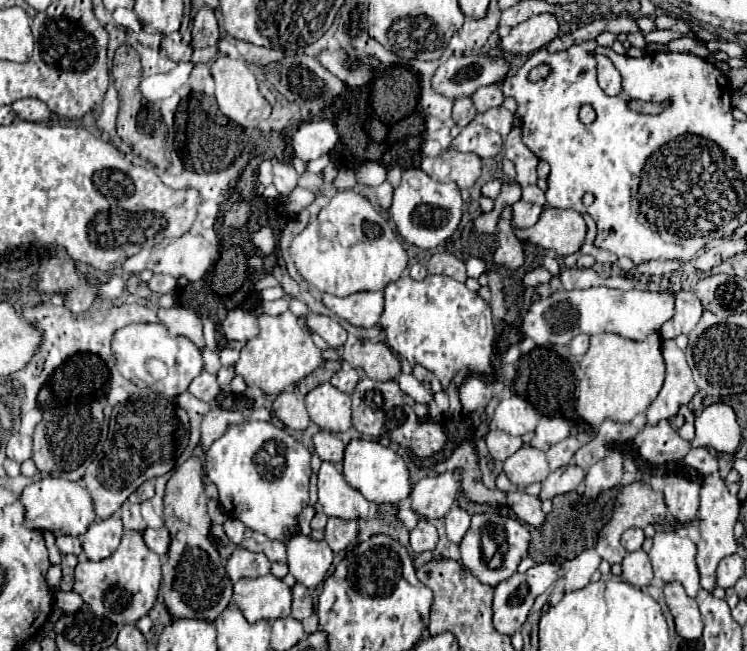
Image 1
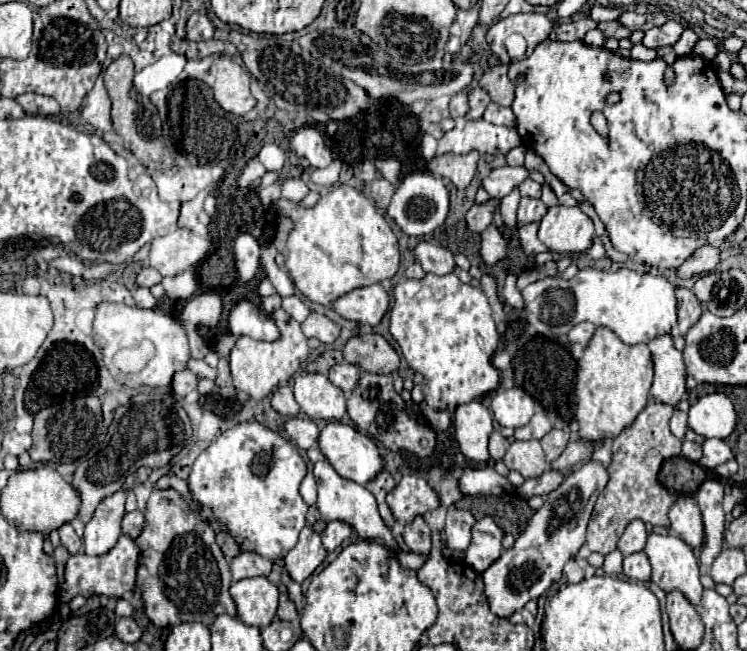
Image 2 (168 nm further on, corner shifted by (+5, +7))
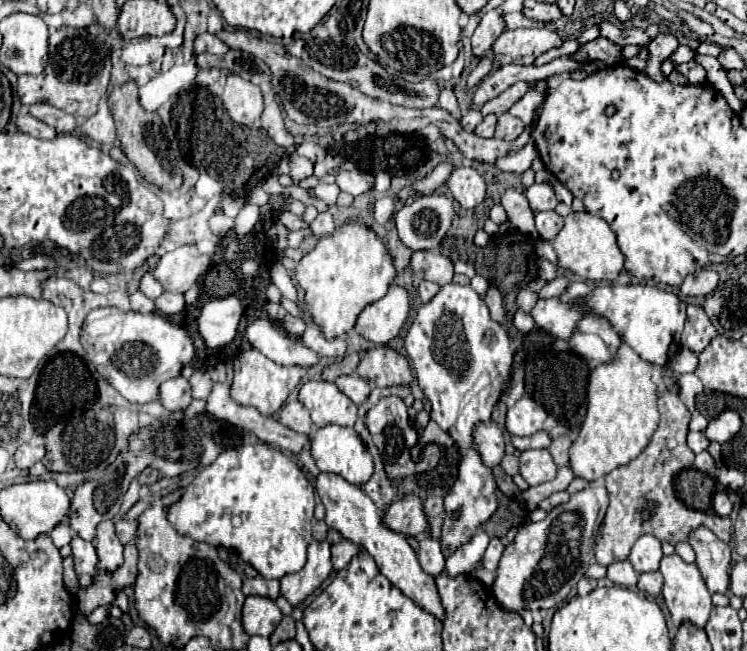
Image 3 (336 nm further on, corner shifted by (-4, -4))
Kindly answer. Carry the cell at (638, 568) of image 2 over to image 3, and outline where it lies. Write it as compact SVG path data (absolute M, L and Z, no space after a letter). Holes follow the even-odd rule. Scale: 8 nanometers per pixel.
M647 572L647 574L641 574L639 576L639 584L637 588L649 596L659 596L661 594L661 588L663 588L663 576L659 572Z

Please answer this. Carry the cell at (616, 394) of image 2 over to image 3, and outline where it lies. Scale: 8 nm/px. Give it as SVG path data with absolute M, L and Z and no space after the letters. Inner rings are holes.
M621 344L613 362L591 372L587 400L587 416L571 446L569 466L575 476L595 482L611 470L635 460L657 430L657 386L651 382L651 364L641 360L627 344Z

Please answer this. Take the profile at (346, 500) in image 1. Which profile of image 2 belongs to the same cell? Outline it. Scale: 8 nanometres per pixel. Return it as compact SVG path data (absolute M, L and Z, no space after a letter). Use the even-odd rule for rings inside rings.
M318 461L314 465L314 477L316 477L316 483L318 483L318 501L316 501L316 507L320 509L320 513L322 513L322 517L326 521L334 521L334 519L348 521L358 531L358 535L362 535L366 539L380 539L386 547L390 547L398 555L400 563L404 567L408 567L408 569L418 569L418 567L422 567L426 563L428 555L422 557L422 555L398 551L396 541L392 539L390 529L384 525L384 521L382 521L382 517L380 517L380 513L376 509L376 499L374 499L374 495L370 491L366 491L362 485L358 485L354 481L348 481L348 479L340 477L328 461Z

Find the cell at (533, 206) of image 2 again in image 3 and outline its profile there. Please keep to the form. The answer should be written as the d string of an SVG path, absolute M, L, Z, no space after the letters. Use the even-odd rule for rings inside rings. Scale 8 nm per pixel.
M535 212L535 224L543 240L553 240L563 228L563 218L557 212Z

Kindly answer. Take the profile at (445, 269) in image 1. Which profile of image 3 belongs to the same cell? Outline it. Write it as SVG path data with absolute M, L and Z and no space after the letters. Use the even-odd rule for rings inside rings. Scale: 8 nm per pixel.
M440 247L413 252L411 270L417 278L445 286L453 278L453 262L443 255Z

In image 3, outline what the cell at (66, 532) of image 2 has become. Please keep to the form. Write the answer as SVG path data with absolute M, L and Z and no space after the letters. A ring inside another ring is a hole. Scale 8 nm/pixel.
M75 536L71 542L71 548L73 548L75 572L79 576L79 588L89 588L99 572L95 546L93 546L93 542L87 542L81 536Z

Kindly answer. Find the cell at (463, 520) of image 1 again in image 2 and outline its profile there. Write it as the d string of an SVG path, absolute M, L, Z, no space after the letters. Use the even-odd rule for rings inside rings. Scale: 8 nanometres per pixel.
M448 507L444 539L452 551L466 551L466 547L470 545L470 529L472 529L474 521L476 519L472 517L472 513L468 513L464 509Z

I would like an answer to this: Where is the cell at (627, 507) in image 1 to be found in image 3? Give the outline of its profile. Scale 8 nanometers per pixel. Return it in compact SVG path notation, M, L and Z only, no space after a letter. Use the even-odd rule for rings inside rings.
M671 390L661 392L661 396L657 398L657 406L661 412L661 422L649 446L633 462L629 462L627 466L615 468L605 476L605 488L609 492L609 508L595 542L595 560L601 566L609 566L617 560L627 560L635 540L641 538L643 534L653 534L661 542L677 544L677 542L687 542L691 530L705 526L723 542L731 538L729 518L691 510L691 508L685 508L683 502L679 502L675 484L673 484L675 476L683 468L691 468L695 460L693 450L687 446L691 412L681 402L679 394Z

